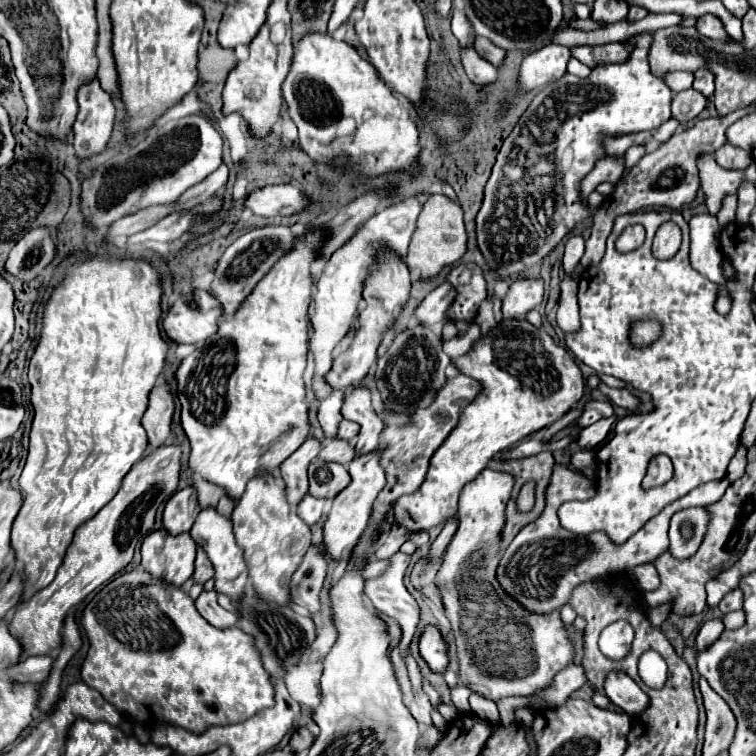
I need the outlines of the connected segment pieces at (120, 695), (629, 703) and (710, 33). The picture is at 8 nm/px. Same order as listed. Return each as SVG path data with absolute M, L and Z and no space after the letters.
M141 569L109 581L87 603L79 625L89 639L89 651L81 665L83 681L99 689L109 703L135 721L143 719L149 725L167 721L193 733L203 733L211 725L241 723L253 713L273 707L273 685L257 657L257 649L253 649L253 637L241 633L239 627L217 629L209 625L181 587L151 579Z
M609 673L605 681L605 695L613 701L613 705L621 707L631 717L637 717L637 713L641 715L649 705L647 693L625 673Z
M703 15L699 21L697 21L697 29L705 35L705 37L711 37L711 39L725 39L729 37L721 19L715 17L715 15Z

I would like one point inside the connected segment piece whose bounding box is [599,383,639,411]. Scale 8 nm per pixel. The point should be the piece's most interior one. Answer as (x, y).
(621, 397)

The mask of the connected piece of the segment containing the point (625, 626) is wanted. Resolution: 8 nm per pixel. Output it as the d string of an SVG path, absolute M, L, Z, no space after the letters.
M619 620L601 632L598 646L607 658L621 660L630 652L633 639L631 625L625 620Z

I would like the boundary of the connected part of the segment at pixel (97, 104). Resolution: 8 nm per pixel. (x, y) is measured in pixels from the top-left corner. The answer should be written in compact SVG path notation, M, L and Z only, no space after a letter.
M93 79L79 89L79 115L73 125L73 147L79 159L87 159L105 151L115 119L115 105Z

